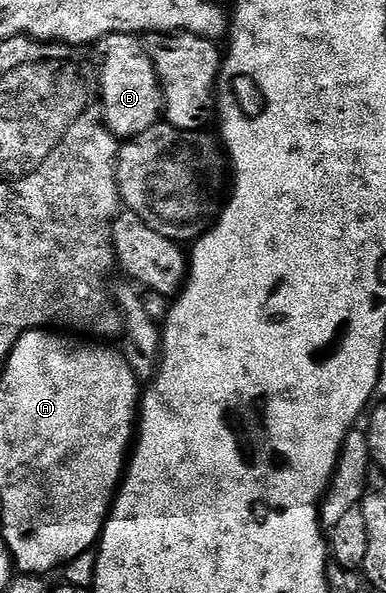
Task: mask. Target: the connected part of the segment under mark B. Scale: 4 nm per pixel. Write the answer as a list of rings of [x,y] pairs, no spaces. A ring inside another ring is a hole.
[[[111,33],[102,37],[99,48],[99,84],[104,123],[118,139],[137,137],[158,124],[163,117],[161,80],[157,77],[153,60],[149,58],[142,38],[132,33]]]

